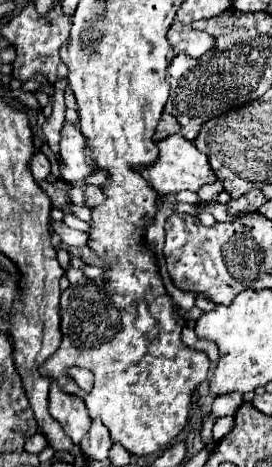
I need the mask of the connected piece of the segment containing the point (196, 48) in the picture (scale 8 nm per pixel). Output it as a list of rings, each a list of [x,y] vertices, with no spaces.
[[[174,22],[168,30],[168,42],[172,42],[174,52],[184,52],[192,58],[200,58],[214,48],[214,38],[208,32],[194,30],[182,22]]]

